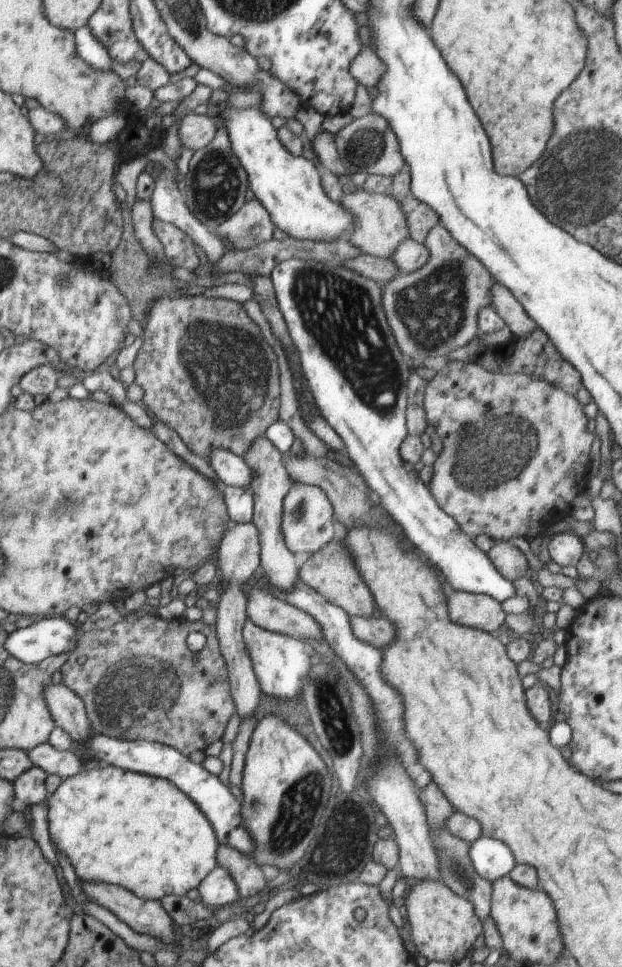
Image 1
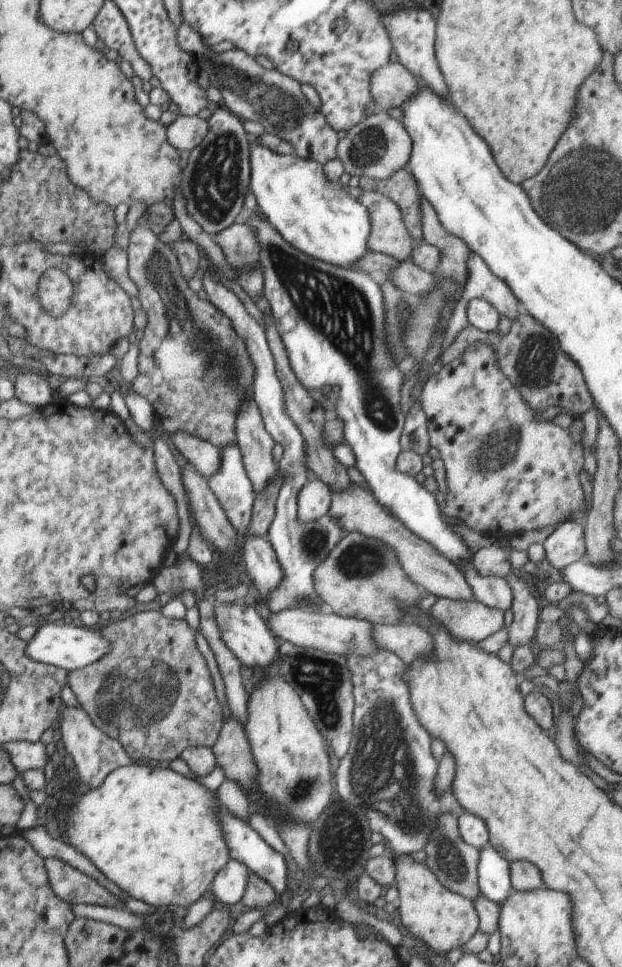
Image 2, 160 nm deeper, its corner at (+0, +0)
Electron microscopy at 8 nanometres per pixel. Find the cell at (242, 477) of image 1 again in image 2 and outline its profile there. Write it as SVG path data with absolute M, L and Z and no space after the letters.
M186 431L166 434L175 454L182 454L190 465L203 477L209 477L218 470L221 463L221 450L211 442Z

